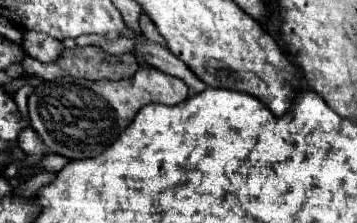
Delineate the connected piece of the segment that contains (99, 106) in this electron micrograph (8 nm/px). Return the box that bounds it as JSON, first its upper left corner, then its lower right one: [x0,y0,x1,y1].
[29,67,189,161]

